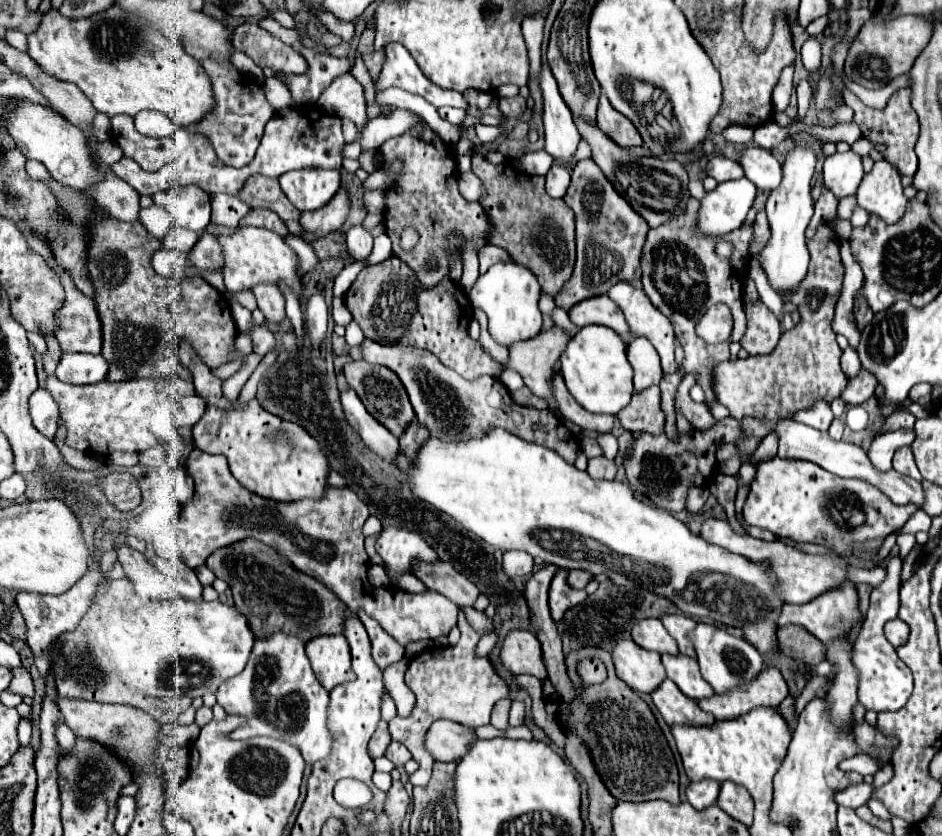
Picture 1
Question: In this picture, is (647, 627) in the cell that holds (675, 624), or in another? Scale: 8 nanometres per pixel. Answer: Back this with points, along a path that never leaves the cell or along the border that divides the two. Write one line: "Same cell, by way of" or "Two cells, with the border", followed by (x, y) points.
Two cells, with the border (661, 619), (664, 628), (666, 628), (666, 630), (668, 631), (668, 634), (672, 636), (672, 638), (674, 638), (674, 640), (677, 642), (679, 653)

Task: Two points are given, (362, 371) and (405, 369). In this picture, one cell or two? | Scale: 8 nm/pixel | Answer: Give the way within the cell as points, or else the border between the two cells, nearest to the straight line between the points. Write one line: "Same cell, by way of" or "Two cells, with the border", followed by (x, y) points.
Two cells, with the border (362, 360), (371, 365), (385, 366), (396, 373), (396, 376), (402, 381), (408, 393), (415, 417)

